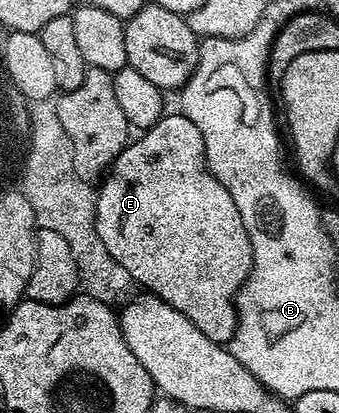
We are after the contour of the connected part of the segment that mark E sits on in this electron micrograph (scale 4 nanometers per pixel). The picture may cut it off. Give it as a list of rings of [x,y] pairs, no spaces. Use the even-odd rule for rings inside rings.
[[[179,112],[165,113],[163,118],[158,120],[149,130],[143,131],[139,136],[133,137],[128,145],[124,147],[115,160],[113,160],[110,169],[103,175],[96,192],[96,231],[98,240],[106,244],[106,252],[130,272],[133,283],[137,287],[143,288],[147,293],[161,298],[170,308],[182,312],[198,332],[204,333],[210,340],[221,344],[231,343],[234,332],[236,331],[236,296],[244,286],[249,272],[252,270],[252,245],[250,236],[246,232],[246,224],[242,224],[242,215],[238,213],[238,204],[234,204],[234,196],[223,186],[220,181],[212,174],[208,168],[208,161],[204,155],[204,141],[202,132],[194,128],[194,124],[185,114]]]

